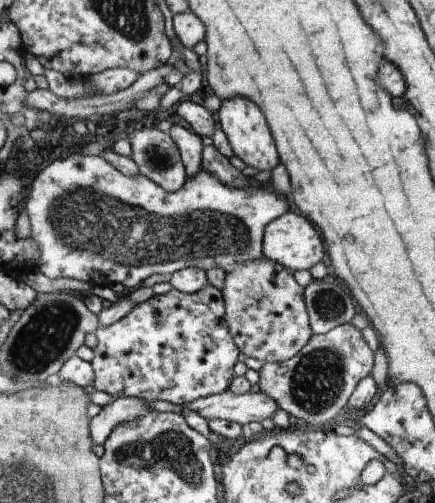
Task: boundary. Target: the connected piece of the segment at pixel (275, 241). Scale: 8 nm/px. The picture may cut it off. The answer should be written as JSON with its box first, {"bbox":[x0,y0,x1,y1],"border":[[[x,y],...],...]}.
{"bbox":[263,212,324,269],"border":[[[286,212],[267,225],[263,250],[266,257],[290,269],[312,269],[324,259],[324,243],[312,221],[296,212]]]}

